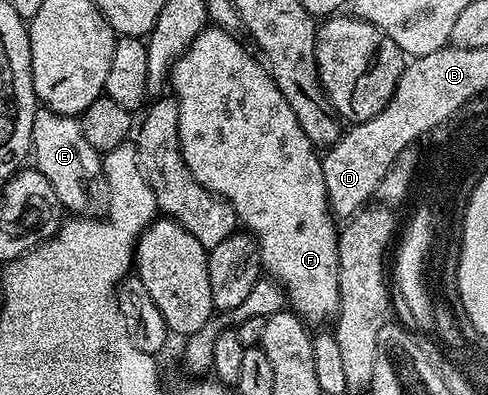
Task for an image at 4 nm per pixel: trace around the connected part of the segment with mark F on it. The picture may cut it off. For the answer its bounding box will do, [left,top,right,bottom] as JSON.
[171,26,341,325]

